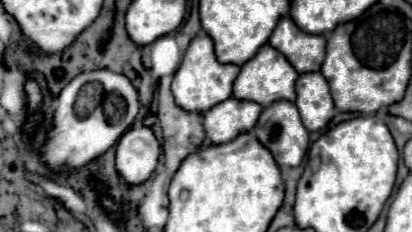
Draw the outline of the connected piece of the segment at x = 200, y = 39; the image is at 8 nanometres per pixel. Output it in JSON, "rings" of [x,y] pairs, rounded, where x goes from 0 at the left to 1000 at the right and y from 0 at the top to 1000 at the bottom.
{"rings":[[[490,138],[471,155],[417,353],[417,397],[422,397],[432,457],[442,457],[447,474],[471,474],[471,483],[510,474],[510,457],[563,414],[563,362],[568,362],[568,336],[578,328],[578,302],[583,284],[573,276],[539,276],[524,259],[519,181],[505,147]]]}

